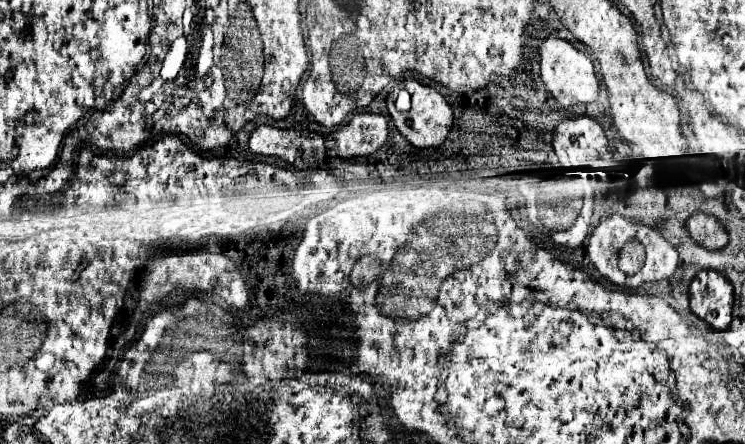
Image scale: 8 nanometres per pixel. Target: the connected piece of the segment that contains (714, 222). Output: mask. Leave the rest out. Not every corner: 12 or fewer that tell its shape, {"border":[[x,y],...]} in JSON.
{"border":[[694,213],[686,229],[708,251],[728,243],[720,221]]}

